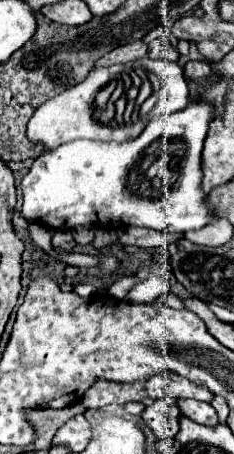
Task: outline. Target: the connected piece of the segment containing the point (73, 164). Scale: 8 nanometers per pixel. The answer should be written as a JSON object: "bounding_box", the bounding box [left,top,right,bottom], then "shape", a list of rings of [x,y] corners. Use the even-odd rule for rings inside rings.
{"bounding_box":[20,98,216,232],"shape":[[[198,98],[190,100],[184,110],[150,120],[144,132],[130,142],[116,144],[74,140],[38,156],[20,184],[24,194],[24,218],[54,230],[72,230],[76,226],[94,222],[100,222],[102,226],[144,226],[160,232],[188,232],[206,226],[212,212],[204,204],[206,194],[200,190],[200,152],[214,114],[216,106],[204,98]]]}

